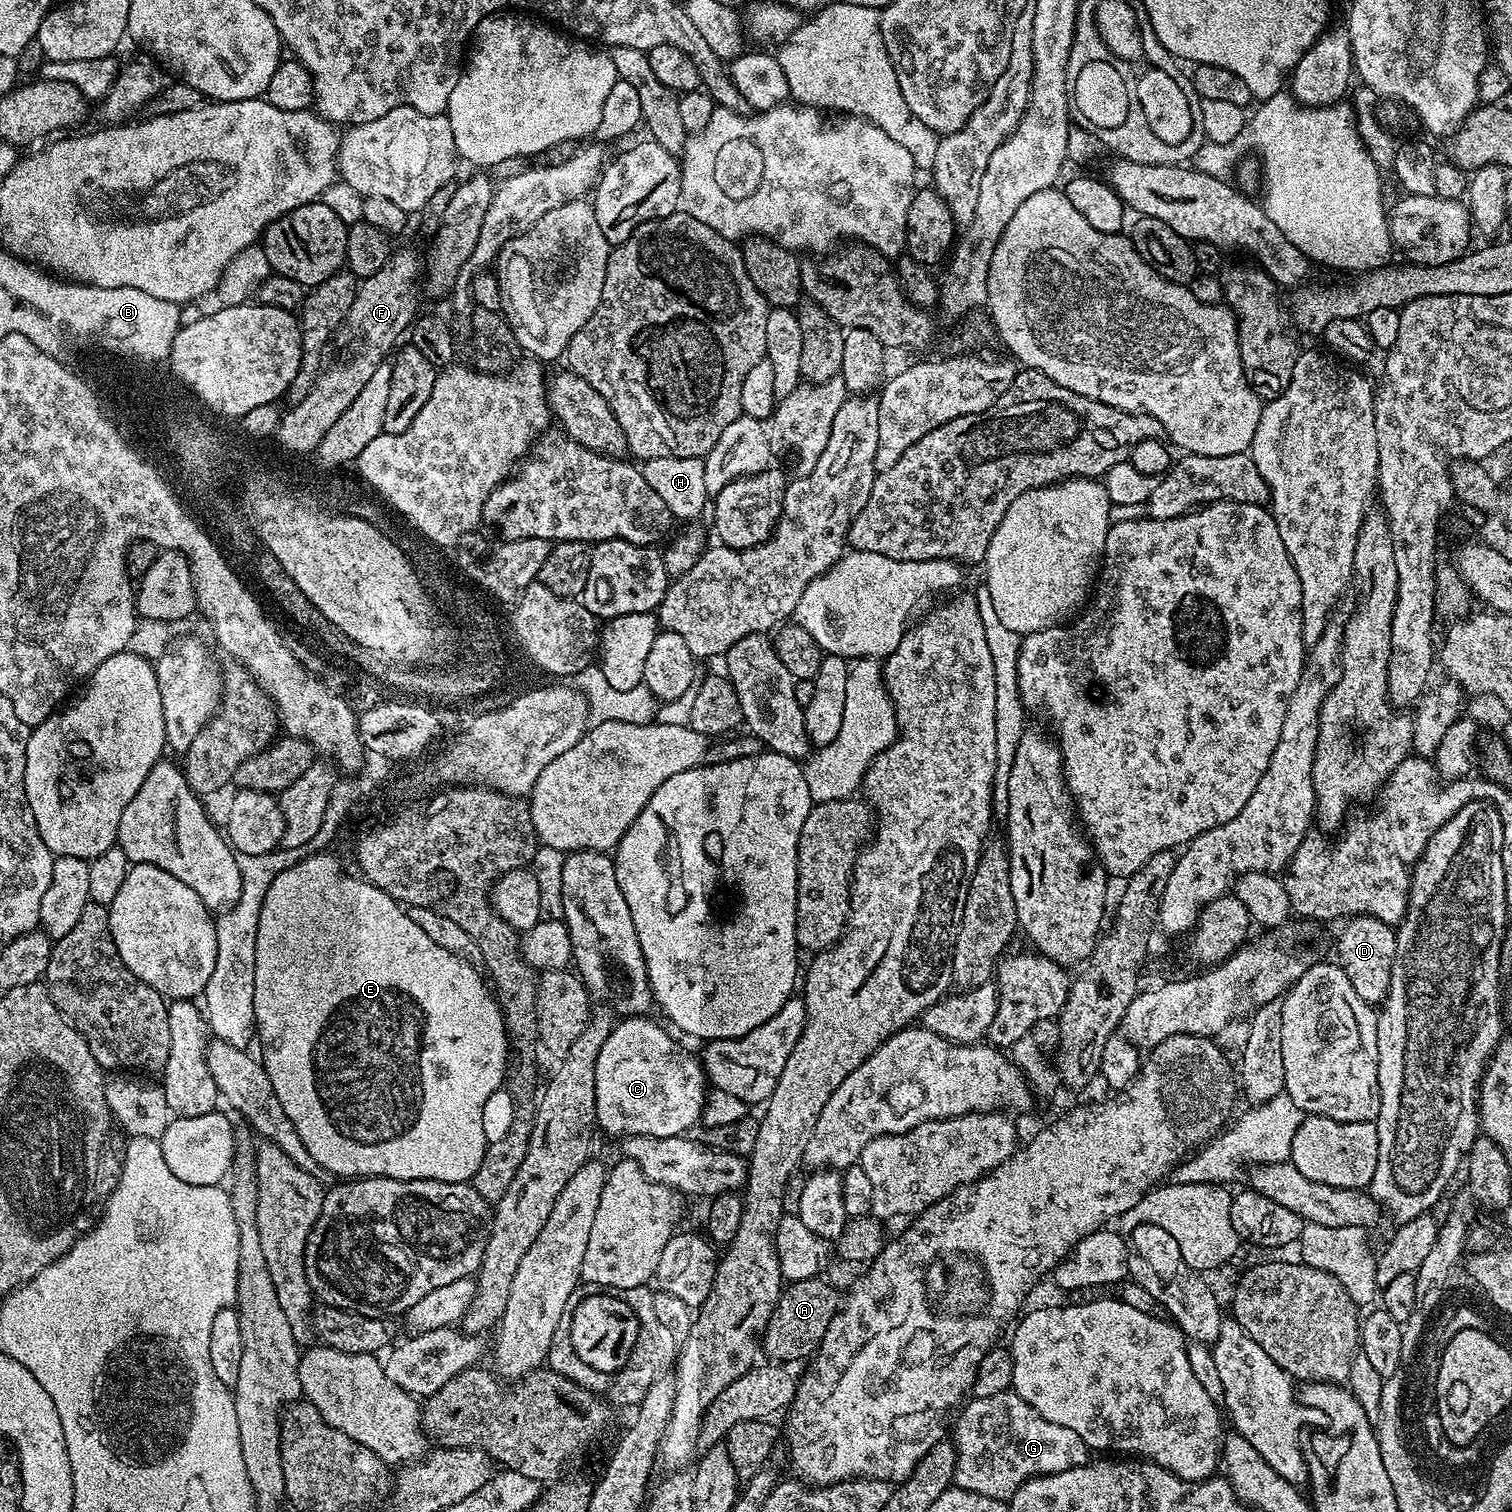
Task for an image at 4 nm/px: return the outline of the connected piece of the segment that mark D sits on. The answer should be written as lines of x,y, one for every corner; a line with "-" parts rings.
1358,915
1347,921
1348,924
1340,932
1340,941
1336,944
1336,952
1340,969
1350,978
1350,986
1354,986
1358,998
1373,1006
1383,1005
1390,990
1392,968
1396,965
1397,929
1391,924
1380,921
1376,917

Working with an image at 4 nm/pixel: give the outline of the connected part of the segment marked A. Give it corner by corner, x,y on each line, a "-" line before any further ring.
824,1278
797,1280
789,1283
780,1294
768,1331
762,1337
762,1352
772,1362
796,1362
815,1355
822,1338
835,1318
842,1303
841,1293

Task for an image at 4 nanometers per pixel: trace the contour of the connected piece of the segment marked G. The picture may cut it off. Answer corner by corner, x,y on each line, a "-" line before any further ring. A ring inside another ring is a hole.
1011,1390
990,1394
990,1398
969,1399
959,1412
954,1437
956,1445
954,1484
962,1490
970,1490
986,1498
1007,1502
1026,1481
1033,1480
1035,1476
1058,1474
1062,1470
1070,1470
1074,1464
1089,1463
1089,1446
1086,1442
1082,1442
1082,1438
1078,1438
1078,1434
1074,1434
1074,1430
1066,1430
1066,1426
1058,1426
1058,1422
1046,1422
1046,1418
1042,1418
1042,1414
1038,1414
1038,1410
1030,1406
1030,1402
1026,1402
1018,1393

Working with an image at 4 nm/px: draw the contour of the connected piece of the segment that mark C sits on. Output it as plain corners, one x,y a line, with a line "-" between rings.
642,1015
621,1019
613,1027
610,1038
606,1038
602,1051
598,1053
598,1066
594,1066
596,1122
601,1133
609,1132
610,1135
616,1136
615,1138
684,1136
687,1128
699,1125
704,1115
704,1097
710,1091
710,1084
705,1077
703,1063
697,1057
695,1060
671,1036
673,1033
663,1023
655,1024
648,1019
652,1018

